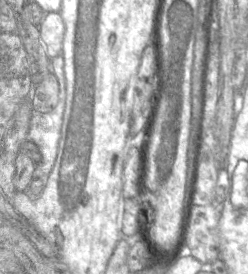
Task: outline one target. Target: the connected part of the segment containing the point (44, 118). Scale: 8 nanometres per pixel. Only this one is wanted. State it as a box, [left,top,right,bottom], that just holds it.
[27,54,66,177]

